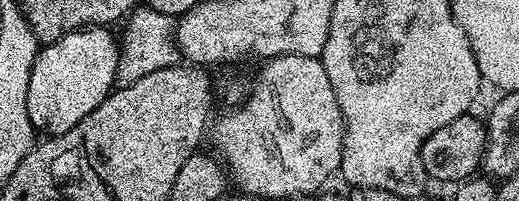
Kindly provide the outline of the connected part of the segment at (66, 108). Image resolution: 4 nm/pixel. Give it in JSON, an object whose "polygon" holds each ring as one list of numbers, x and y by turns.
{"polygon":[[106,26,80,28,39,51,32,78,28,78,28,118,39,133,59,136,72,130,110,95,116,84,119,55,119,41,110,32]]}

